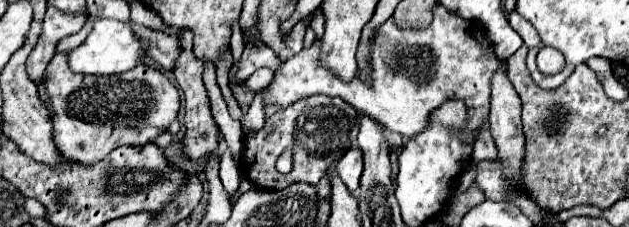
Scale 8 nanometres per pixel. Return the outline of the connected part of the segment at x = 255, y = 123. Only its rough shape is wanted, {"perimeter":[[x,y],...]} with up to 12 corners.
{"perimeter":[[255,92],[247,113],[240,119],[243,133],[264,126],[263,92]]}

